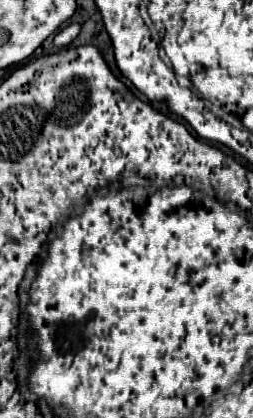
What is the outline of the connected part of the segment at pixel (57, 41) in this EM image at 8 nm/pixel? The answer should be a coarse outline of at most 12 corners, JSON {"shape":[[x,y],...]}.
{"shape":[[77,23],[55,33],[53,45],[67,47],[79,35]]}

